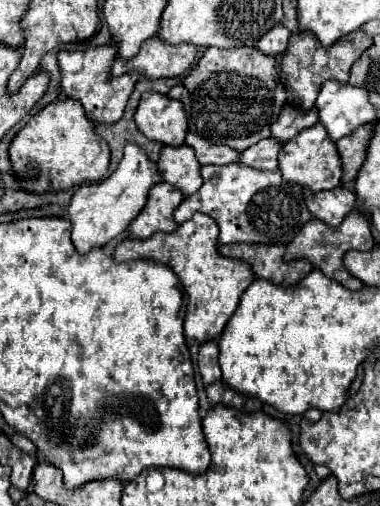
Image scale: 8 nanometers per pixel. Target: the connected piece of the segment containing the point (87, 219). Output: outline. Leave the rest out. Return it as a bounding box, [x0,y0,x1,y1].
[68,146,160,254]

